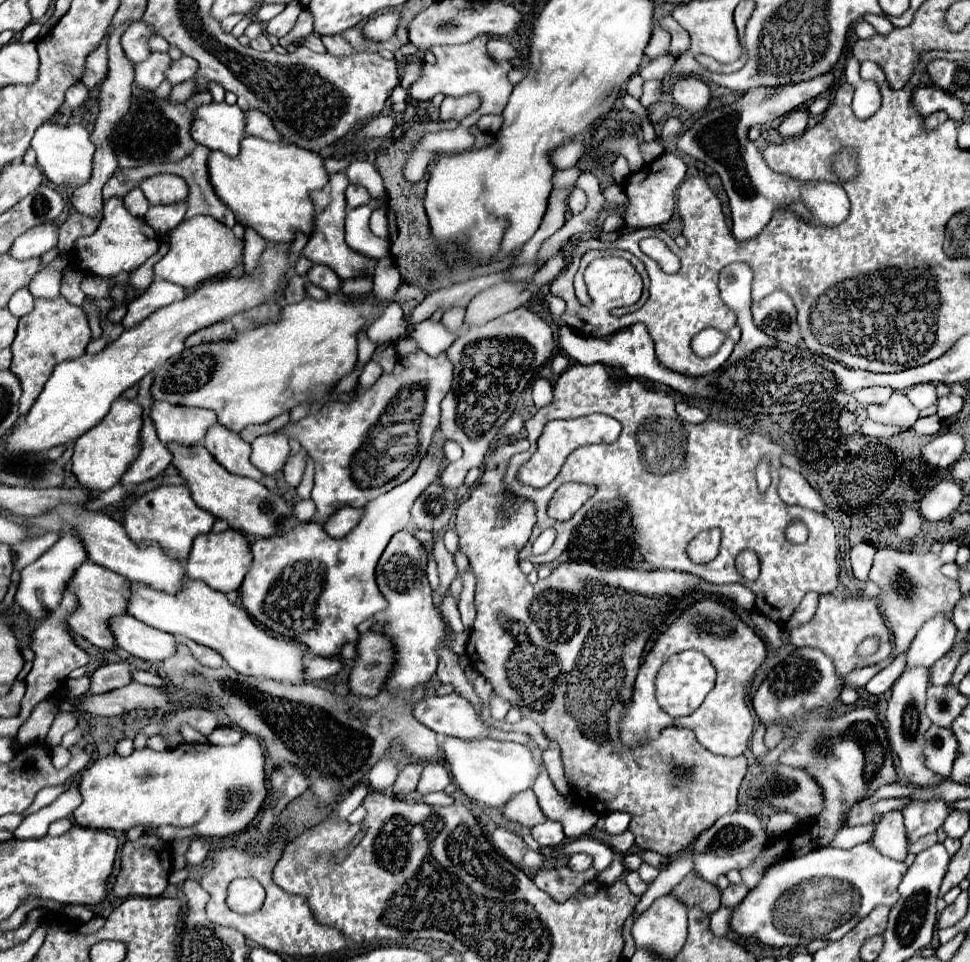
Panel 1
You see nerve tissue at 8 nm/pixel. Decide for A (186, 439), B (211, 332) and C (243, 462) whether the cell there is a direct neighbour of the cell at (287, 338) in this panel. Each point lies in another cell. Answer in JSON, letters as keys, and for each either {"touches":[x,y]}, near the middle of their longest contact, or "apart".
{"A":{"touches":[190,406]},"B":{"touches":[212,341]},"C":{"touches":[229,428]}}

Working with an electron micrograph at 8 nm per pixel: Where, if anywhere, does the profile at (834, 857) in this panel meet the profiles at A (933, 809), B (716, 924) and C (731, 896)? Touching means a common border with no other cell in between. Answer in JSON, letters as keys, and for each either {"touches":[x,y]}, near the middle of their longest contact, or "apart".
{"A":"apart","B":{"touches":[730,919]},"C":{"touches":[742,900]}}

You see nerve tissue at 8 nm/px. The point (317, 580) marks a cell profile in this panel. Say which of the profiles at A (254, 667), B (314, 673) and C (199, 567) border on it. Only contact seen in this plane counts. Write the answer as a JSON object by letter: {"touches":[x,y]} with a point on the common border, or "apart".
{"A":{"touches":[269,631]},"B":{"touches":[331,656]},"C":{"touches":[250,567]}}

